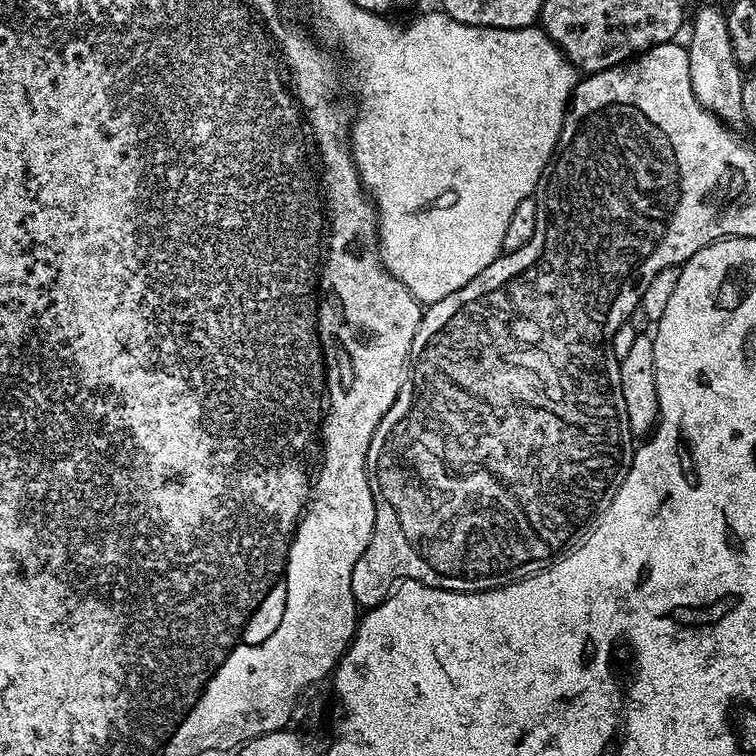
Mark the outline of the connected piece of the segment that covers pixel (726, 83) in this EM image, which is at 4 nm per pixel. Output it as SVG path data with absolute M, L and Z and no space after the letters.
M708 4L705 8L700 8L696 12L696 17L691 17L692 33L686 39L688 57L690 58L690 86L694 86L694 98L707 112L712 111L712 104L742 104L742 90L746 79L742 67L735 60L734 50L731 49L730 35L727 30L727 18L725 9L715 8Z

